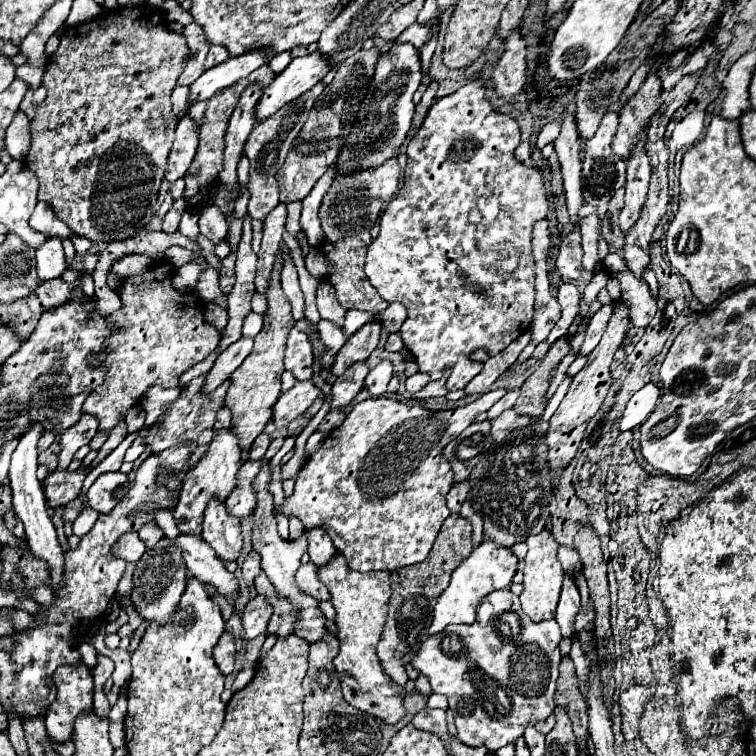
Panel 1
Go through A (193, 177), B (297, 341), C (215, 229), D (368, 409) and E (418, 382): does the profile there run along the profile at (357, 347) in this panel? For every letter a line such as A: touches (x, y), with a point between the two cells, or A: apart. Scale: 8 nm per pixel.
A: apart
B: apart
C: apart
D: apart
E: apart

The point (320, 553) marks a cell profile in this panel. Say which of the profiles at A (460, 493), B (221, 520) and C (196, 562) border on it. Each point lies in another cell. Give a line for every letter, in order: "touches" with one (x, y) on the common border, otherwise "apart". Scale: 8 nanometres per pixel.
A: apart
B: apart
C: apart

